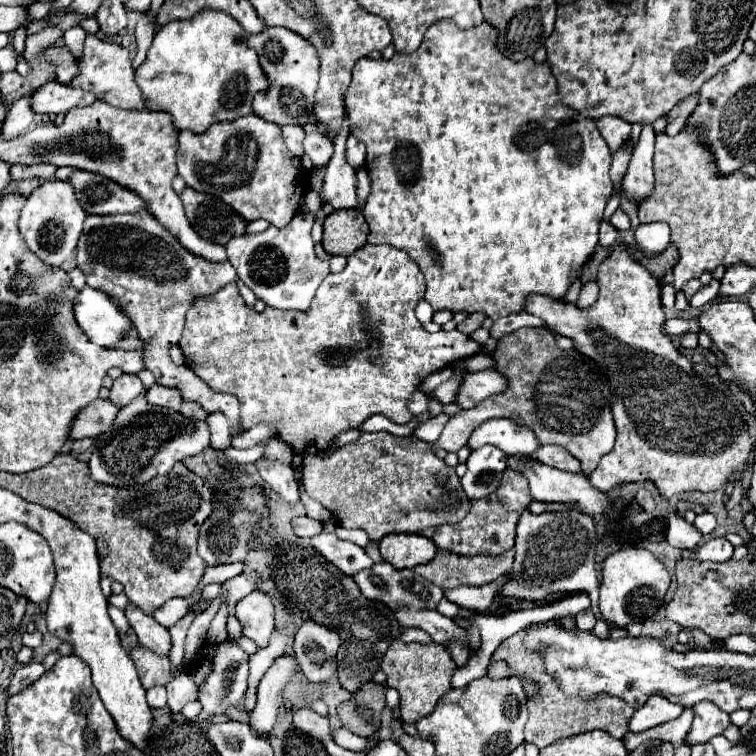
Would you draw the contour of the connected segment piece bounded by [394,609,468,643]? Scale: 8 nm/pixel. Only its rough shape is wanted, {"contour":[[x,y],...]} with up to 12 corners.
{"contour":[[394,611],[400,627],[418,627],[436,643],[468,643],[466,631],[438,611]]}

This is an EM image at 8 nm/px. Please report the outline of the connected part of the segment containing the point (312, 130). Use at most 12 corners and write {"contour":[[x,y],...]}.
{"contour":[[314,123],[304,125],[306,155],[318,169],[326,167],[334,143]]}

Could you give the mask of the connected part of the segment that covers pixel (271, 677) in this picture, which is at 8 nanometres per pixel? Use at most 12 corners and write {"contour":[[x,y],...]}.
{"contour":[[278,657],[258,685],[250,729],[268,739],[282,707],[282,689],[296,673]]}

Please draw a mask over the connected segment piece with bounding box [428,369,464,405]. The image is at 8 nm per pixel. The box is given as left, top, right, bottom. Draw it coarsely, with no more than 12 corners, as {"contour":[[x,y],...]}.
{"contour":[[458,369],[458,377],[438,385],[428,397],[438,403],[454,403],[458,385],[464,371]]}

